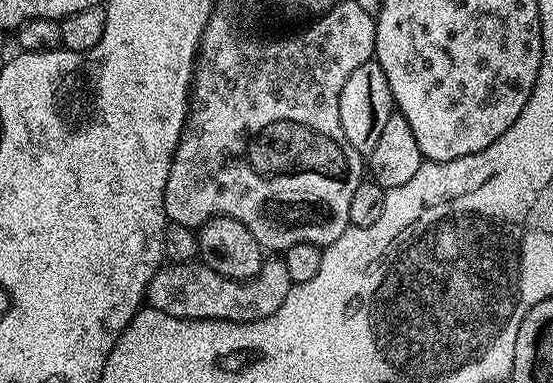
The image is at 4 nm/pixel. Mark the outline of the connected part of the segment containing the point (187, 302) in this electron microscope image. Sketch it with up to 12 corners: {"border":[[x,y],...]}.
{"border":[[283,258],[253,279],[165,262],[147,306],[179,319],[249,323],[293,288]]}

